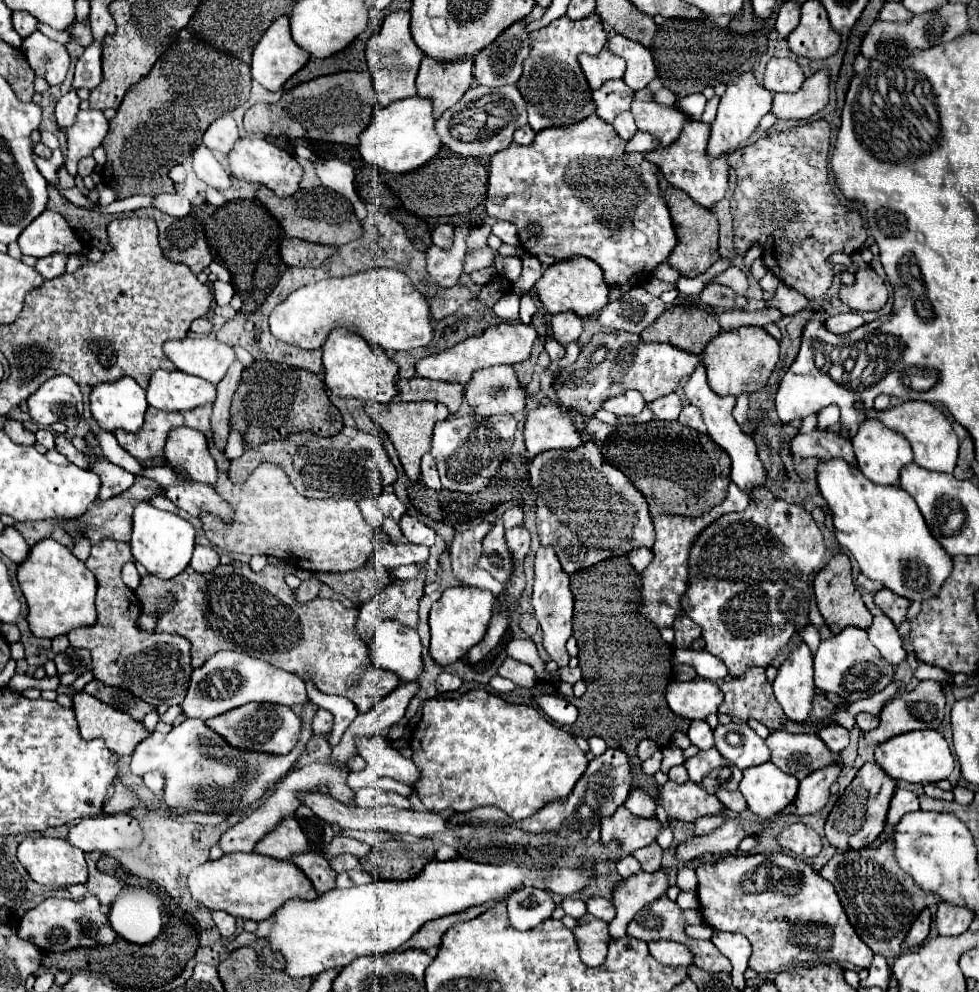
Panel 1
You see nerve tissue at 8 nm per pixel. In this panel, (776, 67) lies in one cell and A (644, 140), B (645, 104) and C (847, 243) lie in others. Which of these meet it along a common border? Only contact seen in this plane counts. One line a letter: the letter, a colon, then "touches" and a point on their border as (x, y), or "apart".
A: apart
B: apart
C: apart

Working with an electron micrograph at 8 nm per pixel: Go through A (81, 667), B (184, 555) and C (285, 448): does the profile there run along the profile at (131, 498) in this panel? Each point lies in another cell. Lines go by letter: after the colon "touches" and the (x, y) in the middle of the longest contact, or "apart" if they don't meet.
A: apart
B: touches (133, 516)
C: apart

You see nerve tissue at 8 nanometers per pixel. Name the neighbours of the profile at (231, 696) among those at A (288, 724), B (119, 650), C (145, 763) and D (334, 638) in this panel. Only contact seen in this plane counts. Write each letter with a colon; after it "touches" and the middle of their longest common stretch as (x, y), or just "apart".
A: touches (245, 704)
B: touches (188, 687)
C: touches (197, 718)
D: touches (254, 658)

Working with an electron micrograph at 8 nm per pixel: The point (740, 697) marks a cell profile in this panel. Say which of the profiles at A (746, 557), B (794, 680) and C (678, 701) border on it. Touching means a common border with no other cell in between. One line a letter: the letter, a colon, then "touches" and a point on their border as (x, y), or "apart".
A: touches (746, 671)
B: touches (779, 704)
C: touches (723, 696)

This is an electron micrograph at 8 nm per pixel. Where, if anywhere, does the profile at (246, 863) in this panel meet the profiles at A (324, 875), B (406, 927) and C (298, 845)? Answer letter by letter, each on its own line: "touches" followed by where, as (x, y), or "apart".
A: touches (304, 874)
B: touches (293, 898)
C: touches (270, 856)

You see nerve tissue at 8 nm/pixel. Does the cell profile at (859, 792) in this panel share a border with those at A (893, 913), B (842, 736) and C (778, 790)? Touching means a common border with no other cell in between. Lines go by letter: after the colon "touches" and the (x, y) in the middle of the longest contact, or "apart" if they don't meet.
A: touches (854, 849)
B: apart
C: apart

